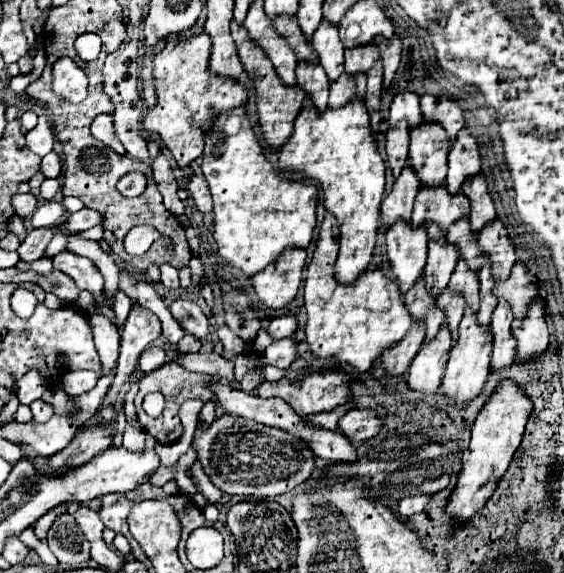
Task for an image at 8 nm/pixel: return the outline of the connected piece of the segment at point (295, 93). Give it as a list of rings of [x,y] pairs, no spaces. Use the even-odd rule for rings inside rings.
[[[235,20],[231,22],[231,34],[235,38],[243,68],[247,70],[247,74],[249,74],[249,78],[253,82],[253,88],[257,92],[259,124],[261,124],[261,130],[263,130],[263,138],[265,138],[265,142],[269,146],[279,148],[279,146],[283,146],[285,140],[289,140],[289,134],[293,132],[293,122],[295,122],[295,118],[297,118],[297,114],[299,114],[299,110],[303,106],[305,90],[299,88],[297,84],[295,86],[285,86],[281,82],[281,78],[277,76],[271,60],[265,58],[265,52],[261,50],[261,46],[253,44],[253,38],[249,38],[249,32],[241,24],[237,24]]]

